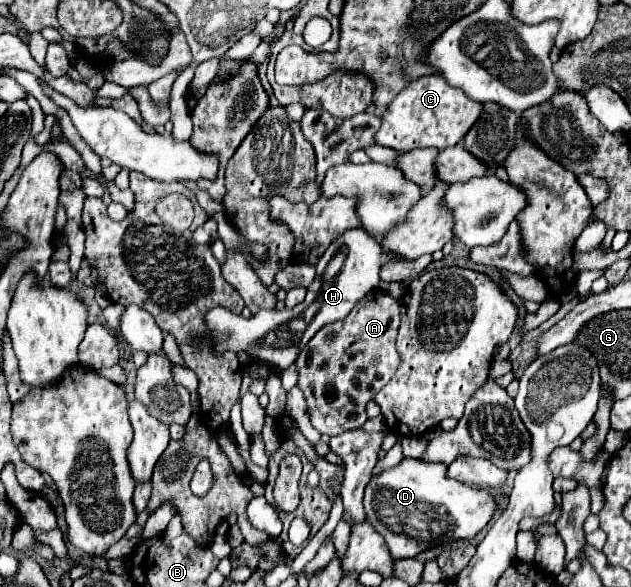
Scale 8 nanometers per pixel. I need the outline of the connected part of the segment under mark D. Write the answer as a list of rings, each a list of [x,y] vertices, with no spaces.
[[[402,458],[400,464],[374,476],[364,492],[368,522],[386,540],[392,558],[414,558],[416,554],[458,540],[474,538],[496,510],[490,492],[464,486],[446,476],[444,462],[424,462],[420,458]]]

